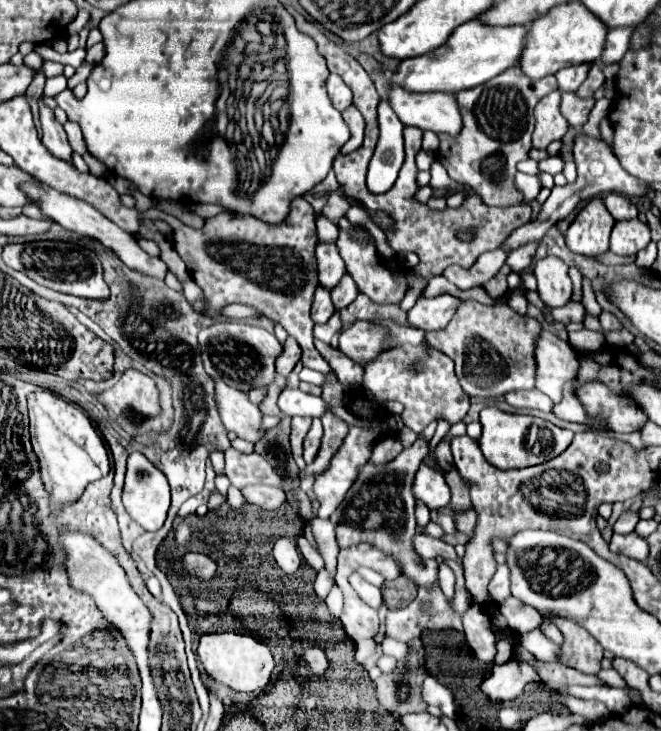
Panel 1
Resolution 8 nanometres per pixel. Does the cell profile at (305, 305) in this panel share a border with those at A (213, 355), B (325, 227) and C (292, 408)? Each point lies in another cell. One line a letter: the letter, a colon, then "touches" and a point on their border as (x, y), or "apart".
A: touches (299, 345)
B: touches (316, 227)
C: touches (326, 401)

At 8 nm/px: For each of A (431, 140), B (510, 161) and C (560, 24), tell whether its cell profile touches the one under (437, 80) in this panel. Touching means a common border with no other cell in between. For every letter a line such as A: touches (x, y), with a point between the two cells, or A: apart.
A: apart
B: touches (485, 81)
C: touches (522, 46)

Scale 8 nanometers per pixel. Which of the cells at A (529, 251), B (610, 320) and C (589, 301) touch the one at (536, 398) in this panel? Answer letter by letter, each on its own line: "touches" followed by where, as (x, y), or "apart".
A: apart
B: apart
C: apart

